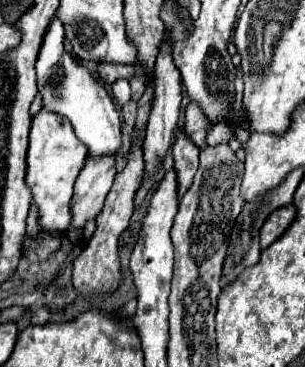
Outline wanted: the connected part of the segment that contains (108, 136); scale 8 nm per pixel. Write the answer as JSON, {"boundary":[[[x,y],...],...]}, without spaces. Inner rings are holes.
{"boundary":[[[54,19],[44,35],[44,43],[36,61],[36,73],[38,93],[44,99],[44,107],[54,109],[74,125],[76,137],[86,143],[88,153],[100,157],[120,151],[120,115],[114,107],[114,101],[106,93],[106,87],[96,77],[92,77],[86,67],[72,59],[68,51],[64,51],[64,25],[60,19]]]}

